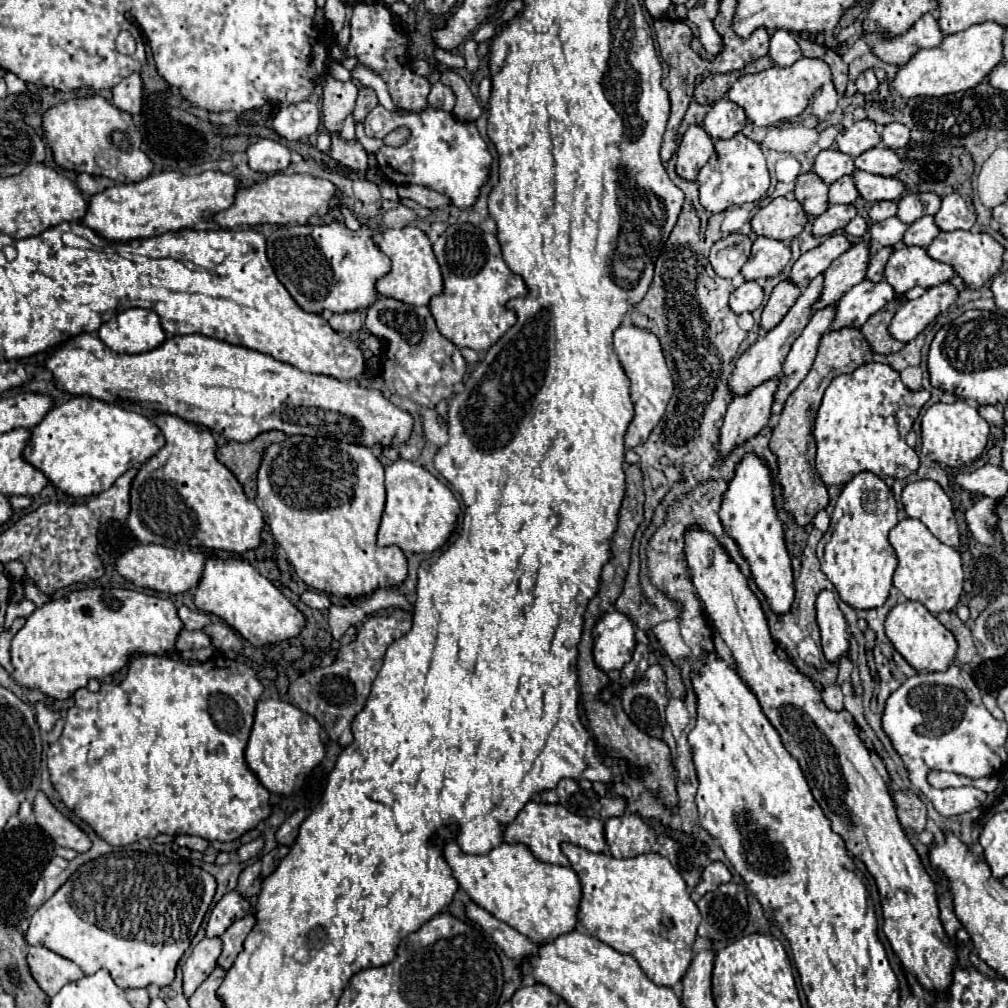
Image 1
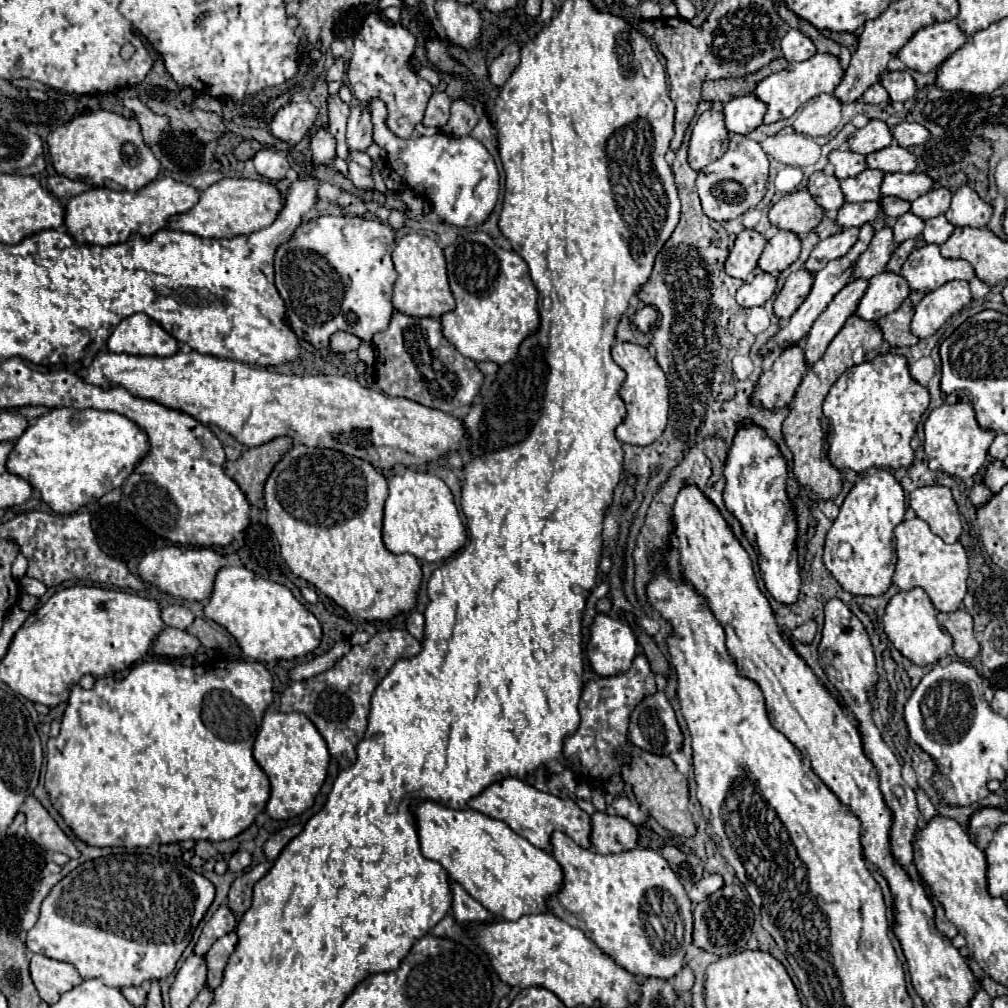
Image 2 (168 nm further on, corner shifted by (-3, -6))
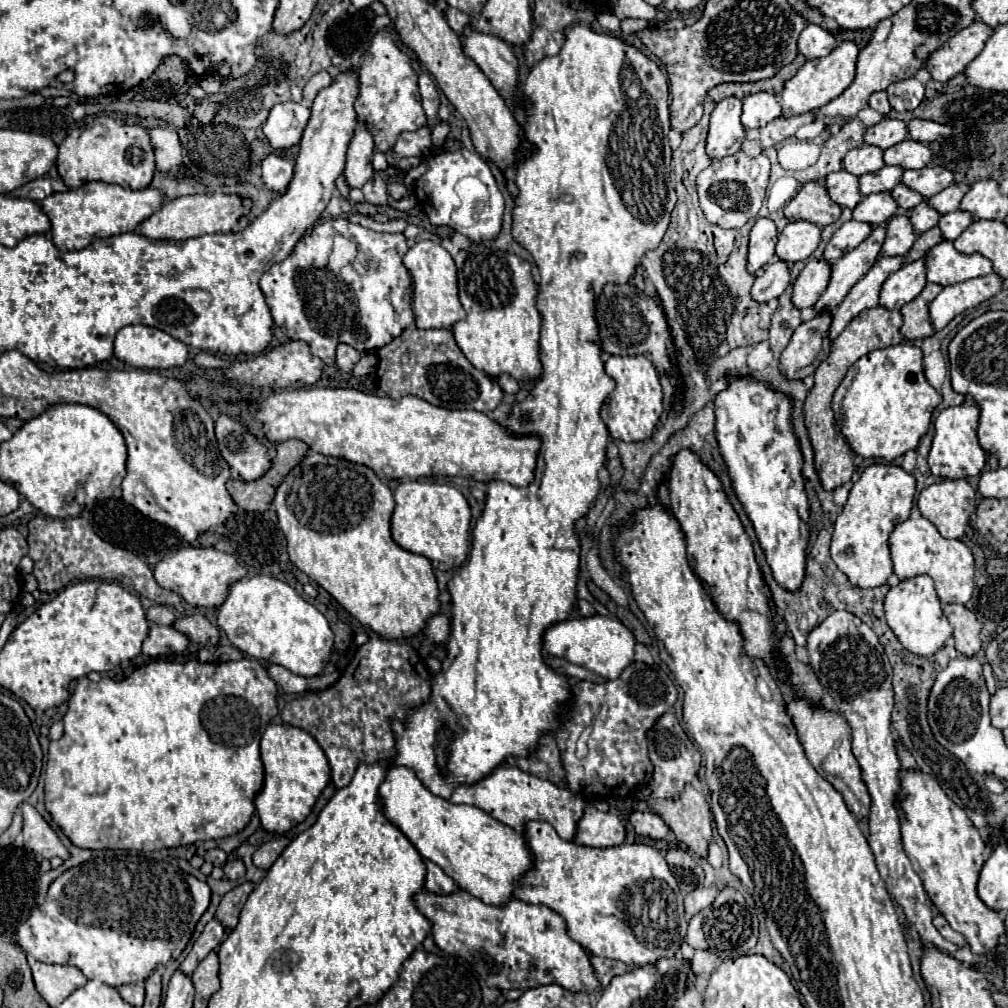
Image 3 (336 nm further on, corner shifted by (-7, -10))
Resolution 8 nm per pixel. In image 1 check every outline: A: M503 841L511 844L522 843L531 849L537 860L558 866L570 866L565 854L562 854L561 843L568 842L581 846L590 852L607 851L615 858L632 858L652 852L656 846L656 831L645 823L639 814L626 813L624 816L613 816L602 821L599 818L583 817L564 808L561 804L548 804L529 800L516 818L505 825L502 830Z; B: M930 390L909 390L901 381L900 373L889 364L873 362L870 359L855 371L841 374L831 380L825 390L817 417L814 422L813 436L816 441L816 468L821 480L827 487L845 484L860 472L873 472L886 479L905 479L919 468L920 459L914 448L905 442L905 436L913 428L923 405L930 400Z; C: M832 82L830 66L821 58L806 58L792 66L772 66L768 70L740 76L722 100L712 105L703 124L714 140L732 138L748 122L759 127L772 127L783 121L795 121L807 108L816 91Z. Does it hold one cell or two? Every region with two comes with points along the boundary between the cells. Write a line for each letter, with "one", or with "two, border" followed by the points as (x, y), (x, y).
A: two, border (604, 821), (603, 833), (607, 850)
B: one
C: two, border (726, 97), (735, 101), (742, 108), (748, 121)

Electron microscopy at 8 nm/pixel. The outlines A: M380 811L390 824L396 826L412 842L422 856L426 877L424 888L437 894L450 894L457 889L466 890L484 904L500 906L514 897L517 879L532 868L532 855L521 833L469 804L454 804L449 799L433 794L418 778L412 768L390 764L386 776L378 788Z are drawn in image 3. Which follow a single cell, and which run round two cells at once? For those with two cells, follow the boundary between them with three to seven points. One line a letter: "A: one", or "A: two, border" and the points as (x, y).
A: two, border (423, 859), (430, 859), (438, 865), (455, 881), (459, 888)

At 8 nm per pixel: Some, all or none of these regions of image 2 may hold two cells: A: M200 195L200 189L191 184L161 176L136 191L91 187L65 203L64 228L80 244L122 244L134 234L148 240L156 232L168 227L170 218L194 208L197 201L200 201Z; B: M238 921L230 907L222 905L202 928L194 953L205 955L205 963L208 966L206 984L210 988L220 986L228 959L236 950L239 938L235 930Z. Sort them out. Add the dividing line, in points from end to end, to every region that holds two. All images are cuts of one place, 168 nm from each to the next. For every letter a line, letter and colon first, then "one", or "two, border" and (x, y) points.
A: one
B: two, border (234, 931), (222, 935), (205, 954)

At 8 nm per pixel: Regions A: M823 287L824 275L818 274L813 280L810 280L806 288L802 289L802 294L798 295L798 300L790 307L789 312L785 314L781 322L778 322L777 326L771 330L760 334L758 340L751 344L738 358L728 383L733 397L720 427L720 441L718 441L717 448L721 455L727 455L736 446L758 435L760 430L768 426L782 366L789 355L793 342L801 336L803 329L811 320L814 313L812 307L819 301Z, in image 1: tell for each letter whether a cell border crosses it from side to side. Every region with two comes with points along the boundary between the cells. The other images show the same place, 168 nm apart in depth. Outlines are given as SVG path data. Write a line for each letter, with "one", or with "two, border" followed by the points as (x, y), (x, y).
A: two, border (777, 377), (765, 379), (744, 393), (733, 396)

